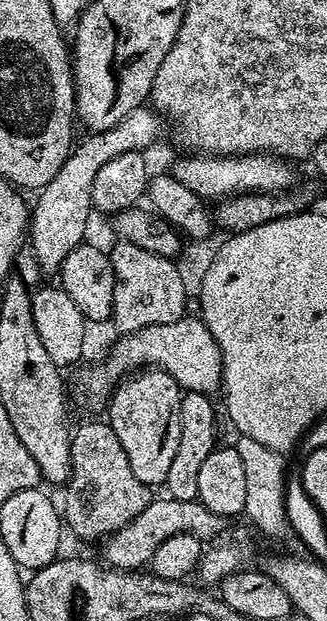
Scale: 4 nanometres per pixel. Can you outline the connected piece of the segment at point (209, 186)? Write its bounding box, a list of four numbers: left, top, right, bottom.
[171,153,293,199]

